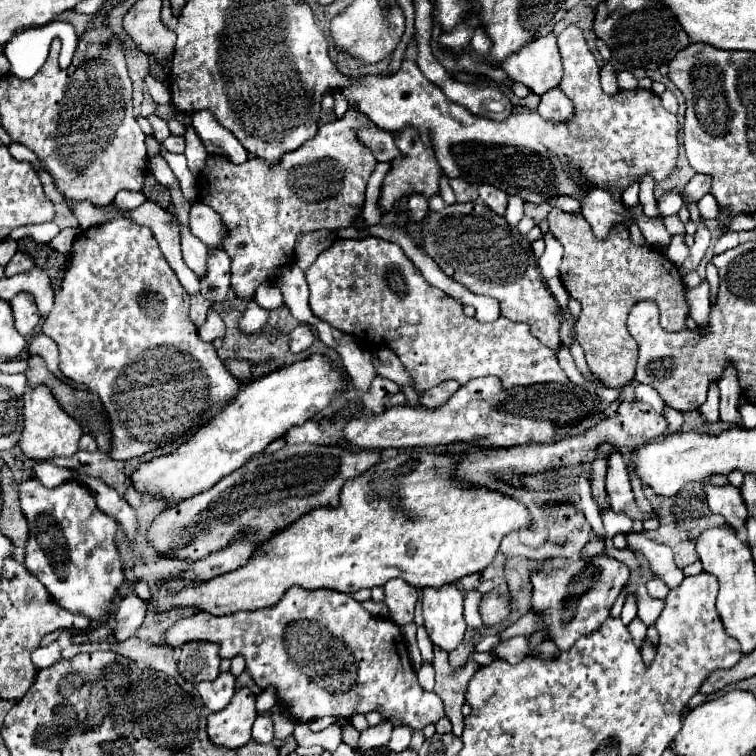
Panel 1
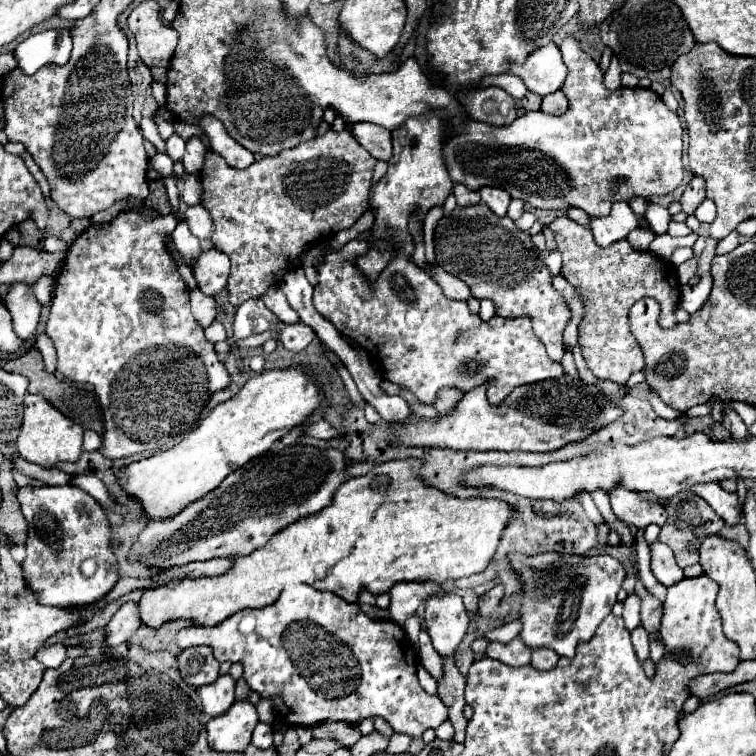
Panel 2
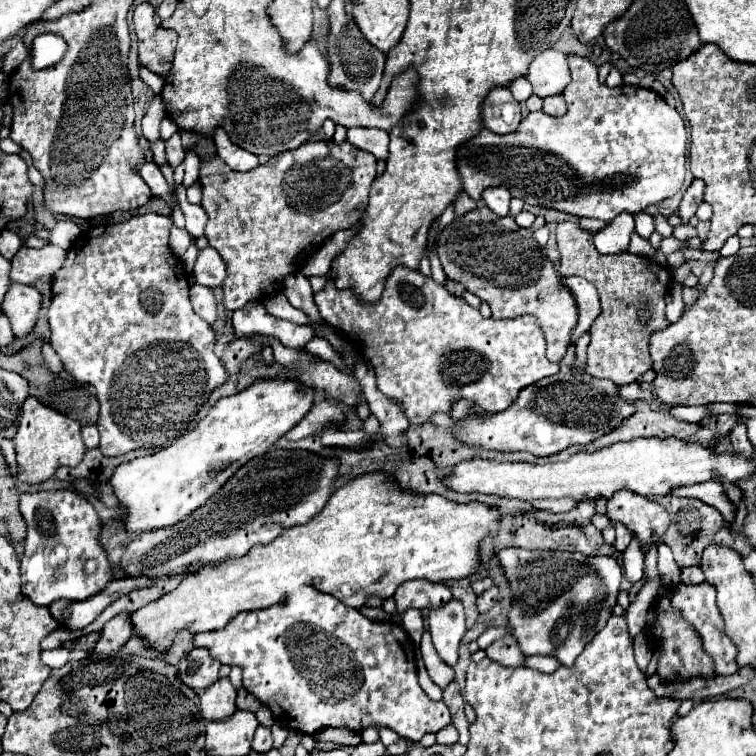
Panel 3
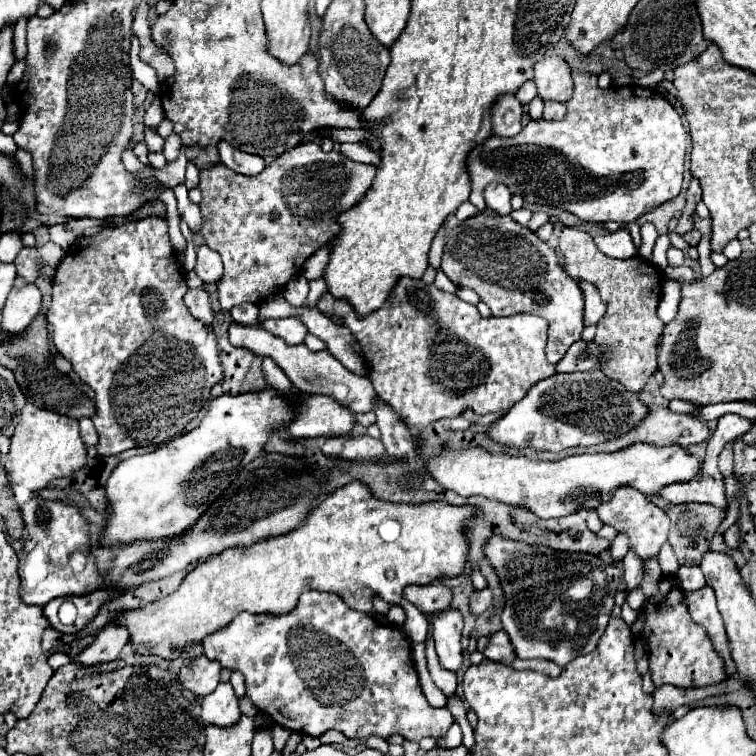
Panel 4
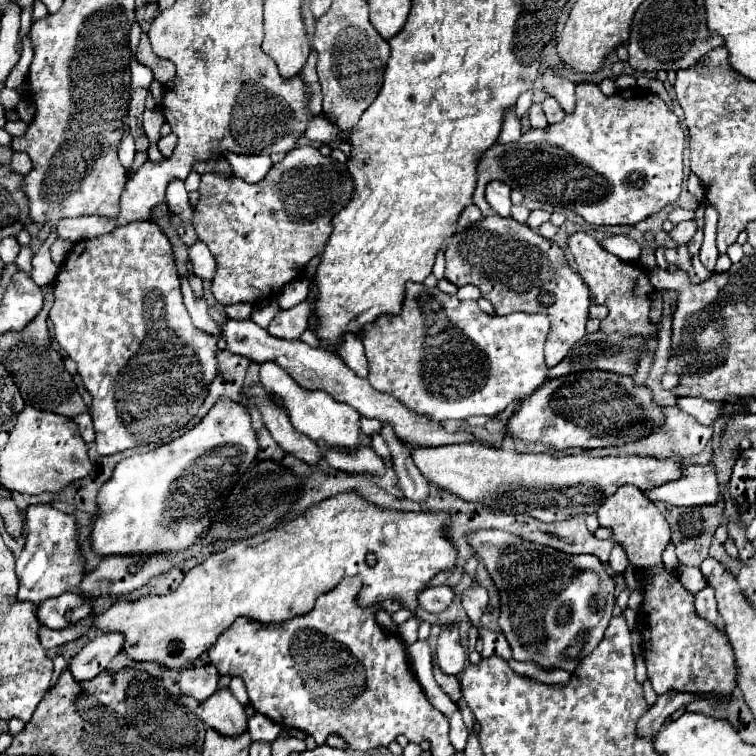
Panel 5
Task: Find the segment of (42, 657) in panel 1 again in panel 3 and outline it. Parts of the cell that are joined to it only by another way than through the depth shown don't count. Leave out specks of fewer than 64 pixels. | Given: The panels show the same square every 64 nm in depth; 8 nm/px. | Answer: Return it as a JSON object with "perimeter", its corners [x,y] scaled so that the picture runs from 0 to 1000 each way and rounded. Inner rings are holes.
{"perimeter":[[[71,857],[71,860],[56,862],[56,876],[63,878],[69,885],[85,881],[90,873],[93,873],[93,862],[87,857]]]}

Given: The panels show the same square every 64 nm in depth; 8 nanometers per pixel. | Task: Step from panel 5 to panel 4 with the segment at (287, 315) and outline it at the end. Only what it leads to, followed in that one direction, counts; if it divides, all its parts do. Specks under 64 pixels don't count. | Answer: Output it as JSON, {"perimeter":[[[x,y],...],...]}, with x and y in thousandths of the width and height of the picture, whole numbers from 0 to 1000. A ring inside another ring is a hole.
{"perimeter":[[[413,370],[410,373],[410,389],[405,402],[421,402],[421,397],[426,394],[426,389],[431,386],[431,373],[429,370]],[[394,418],[349,423],[349,426],[344,426],[344,431],[357,437],[362,444],[378,450],[381,455],[399,455],[402,444],[407,442],[407,434],[399,429],[399,423]]]}

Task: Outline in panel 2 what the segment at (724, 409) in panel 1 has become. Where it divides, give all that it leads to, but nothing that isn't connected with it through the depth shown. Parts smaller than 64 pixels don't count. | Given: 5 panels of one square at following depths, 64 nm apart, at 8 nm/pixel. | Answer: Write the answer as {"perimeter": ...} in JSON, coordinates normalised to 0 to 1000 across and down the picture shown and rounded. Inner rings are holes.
{"perimeter":[[[958,542],[958,566],[966,569],[966,577],[976,577],[976,582],[981,582],[981,577],[989,577],[987,561],[979,550],[974,550],[971,542]]]}

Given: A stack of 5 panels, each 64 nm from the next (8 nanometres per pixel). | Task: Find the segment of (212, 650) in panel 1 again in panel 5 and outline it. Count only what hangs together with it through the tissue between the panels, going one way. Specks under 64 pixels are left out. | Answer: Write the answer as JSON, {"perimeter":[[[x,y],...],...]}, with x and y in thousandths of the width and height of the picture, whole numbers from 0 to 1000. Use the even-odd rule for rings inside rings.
{"perimeter":[[[283,878],[267,884],[246,884],[238,889],[238,915],[241,921],[251,921],[259,929],[270,929],[286,915],[288,889]]]}

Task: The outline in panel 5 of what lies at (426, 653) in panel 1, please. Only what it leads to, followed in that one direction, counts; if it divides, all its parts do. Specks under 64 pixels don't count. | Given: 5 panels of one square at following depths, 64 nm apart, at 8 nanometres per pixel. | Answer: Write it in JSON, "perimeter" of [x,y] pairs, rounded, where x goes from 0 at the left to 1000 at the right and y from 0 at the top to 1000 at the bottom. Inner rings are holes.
{"perimeter":[[[574,878],[574,897],[577,897],[577,902],[585,907],[585,913],[606,931],[608,929],[608,923],[611,923],[611,915],[608,915],[608,905],[606,905],[606,899],[603,899],[603,894],[593,894],[593,892],[585,892],[582,886],[579,886],[579,881]]]}

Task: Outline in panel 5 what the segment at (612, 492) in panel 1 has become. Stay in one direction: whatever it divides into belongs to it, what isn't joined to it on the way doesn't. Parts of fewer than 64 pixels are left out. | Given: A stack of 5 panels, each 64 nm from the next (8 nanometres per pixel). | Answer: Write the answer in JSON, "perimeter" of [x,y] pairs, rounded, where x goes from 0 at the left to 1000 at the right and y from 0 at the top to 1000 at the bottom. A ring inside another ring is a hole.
{"perimeter":[[[823,643],[791,675],[796,698],[810,701],[810,714],[823,722],[831,741],[844,751],[852,796],[844,807],[844,833],[852,844],[852,873],[857,899],[868,918],[876,915],[913,915],[934,918],[960,931],[974,910],[976,884],[971,878],[971,860],[960,836],[944,831],[918,810],[918,786],[910,783],[894,759],[878,751],[876,730],[886,717],[886,698],[878,680],[860,664],[849,648]]]}

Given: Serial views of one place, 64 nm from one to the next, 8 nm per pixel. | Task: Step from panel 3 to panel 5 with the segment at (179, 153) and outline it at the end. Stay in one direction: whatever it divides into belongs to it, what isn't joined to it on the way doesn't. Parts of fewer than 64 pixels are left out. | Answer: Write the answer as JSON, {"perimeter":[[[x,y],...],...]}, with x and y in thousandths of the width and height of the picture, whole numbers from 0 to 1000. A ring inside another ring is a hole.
{"perimeter":[[[222,177],[222,180],[212,183],[209,196],[212,196],[214,206],[217,206],[217,209],[222,209],[222,206],[230,201],[230,196],[233,196],[233,180],[230,180],[230,177]]]}

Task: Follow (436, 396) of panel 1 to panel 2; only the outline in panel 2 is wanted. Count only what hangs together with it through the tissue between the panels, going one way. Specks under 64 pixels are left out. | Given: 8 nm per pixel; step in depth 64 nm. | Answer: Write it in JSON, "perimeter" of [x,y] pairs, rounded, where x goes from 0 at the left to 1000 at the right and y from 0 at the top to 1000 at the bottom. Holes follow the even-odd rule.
{"perimeter":[[[587,513],[587,519],[579,524],[579,532],[574,534],[574,540],[582,545],[582,548],[590,548],[590,545],[598,545],[603,532],[611,526],[611,519],[608,516],[601,516],[595,519],[595,513]]]}

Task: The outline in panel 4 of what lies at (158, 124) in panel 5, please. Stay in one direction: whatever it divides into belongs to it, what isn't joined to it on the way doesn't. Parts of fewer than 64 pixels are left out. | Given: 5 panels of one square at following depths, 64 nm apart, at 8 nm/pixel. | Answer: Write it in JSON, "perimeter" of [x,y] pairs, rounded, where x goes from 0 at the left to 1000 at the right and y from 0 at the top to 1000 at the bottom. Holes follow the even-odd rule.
{"perimeter":[[[193,167],[193,193],[196,193],[196,198],[214,201],[214,190],[217,190],[217,183],[212,183],[212,177],[206,175],[206,169]]]}

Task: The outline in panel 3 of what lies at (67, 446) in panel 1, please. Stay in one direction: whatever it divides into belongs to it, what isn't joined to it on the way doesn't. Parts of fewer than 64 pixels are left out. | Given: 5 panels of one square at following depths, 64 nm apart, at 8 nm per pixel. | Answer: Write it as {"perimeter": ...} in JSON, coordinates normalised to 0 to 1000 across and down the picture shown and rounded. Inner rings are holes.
{"perimeter":[[[37,526],[29,537],[29,553],[21,577],[16,579],[24,614],[24,635],[32,640],[56,640],[74,627],[79,616],[103,616],[111,606],[114,590],[106,579],[106,558],[61,540],[48,526]]]}

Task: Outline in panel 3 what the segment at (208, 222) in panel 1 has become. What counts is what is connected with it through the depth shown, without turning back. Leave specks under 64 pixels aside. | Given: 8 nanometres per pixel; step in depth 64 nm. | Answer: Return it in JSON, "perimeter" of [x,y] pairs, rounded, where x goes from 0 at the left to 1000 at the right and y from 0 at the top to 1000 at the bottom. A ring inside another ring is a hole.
{"perimeter":[[[235,246],[235,249],[233,249],[233,262],[235,262],[238,278],[241,278],[243,286],[246,286],[246,304],[249,304],[257,315],[267,312],[267,310],[270,310],[270,299],[272,299],[272,294],[275,294],[270,275],[262,272],[262,270],[249,270],[249,265],[246,265],[246,246]]]}

